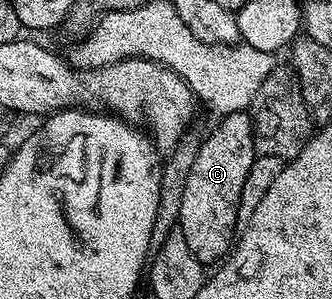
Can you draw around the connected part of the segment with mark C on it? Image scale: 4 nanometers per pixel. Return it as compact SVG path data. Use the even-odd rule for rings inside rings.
M248 113L227 114L208 135L204 135L199 156L187 185L183 187L183 204L179 208L177 225L187 240L187 248L195 252L202 264L217 264L232 251L239 234L236 213L239 212L243 182L255 157L253 120Z

